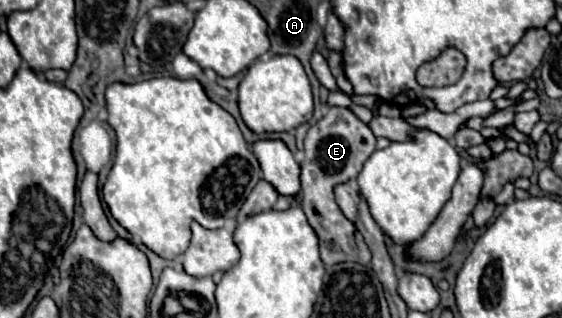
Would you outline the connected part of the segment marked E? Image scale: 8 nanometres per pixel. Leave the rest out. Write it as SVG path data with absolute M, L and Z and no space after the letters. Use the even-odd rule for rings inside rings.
M330 107L326 115L310 127L304 139L304 161L300 185L302 185L302 209L318 233L320 239L320 253L324 265L336 265L354 261L360 265L370 263L370 249L364 245L362 237L358 235L354 223L344 217L340 207L334 201L334 185L356 177L370 153L376 149L376 137L366 123L362 123L350 109L346 107Z

